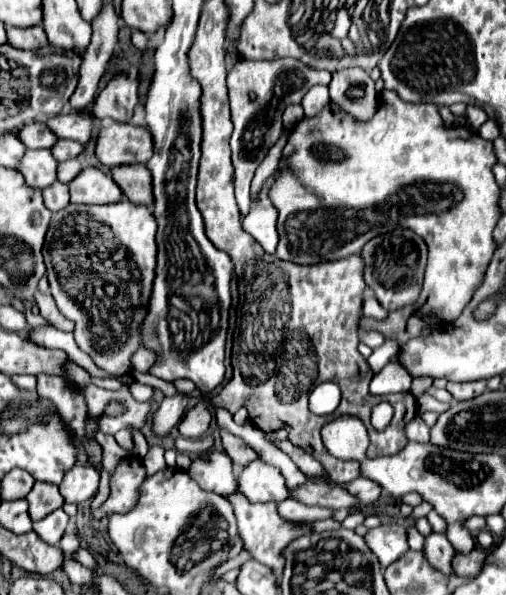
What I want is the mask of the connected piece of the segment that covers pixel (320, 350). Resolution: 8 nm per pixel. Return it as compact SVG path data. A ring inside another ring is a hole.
M265 252L263 260L255 260L253 274L237 274L239 324L235 330L233 352L231 352L233 378L223 386L223 390L217 394L213 402L217 406L227 408L231 414L235 414L241 406L245 406L249 410L251 424L261 428L263 432L289 428L289 440L295 446L301 446L309 454L313 454L325 466L327 474L337 482L349 482L359 478L359 462L339 460L327 452L321 440L321 428L329 420L345 414L357 416L365 424L371 440L367 448L367 458L377 458L377 456L395 454L407 444L403 428L417 414L417 402L413 400L413 396L369 394L369 382L373 378L373 372L367 360L357 350L359 344L357 320L361 314L363 288L365 288L363 260L359 258L361 256L355 254L343 260L323 262L313 266L289 264L289 276L283 276L283 272L279 272L279 264L283 264L283 260ZM239 280L253 280L253 282L239 284ZM253 290L265 294L267 302L263 308L277 308L277 296L279 296L279 304L283 304L285 320L291 312L289 320L267 322L267 314L263 314L259 306L253 306L255 302ZM319 382L335 382L341 388L341 404L335 416L315 416L307 408L307 398L313 392L315 384ZM383 400L395 408L395 416L391 424L383 432L379 432L371 426L369 418L371 418L371 408Z

